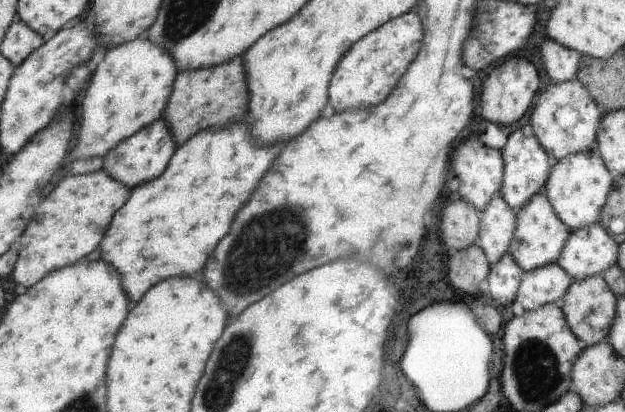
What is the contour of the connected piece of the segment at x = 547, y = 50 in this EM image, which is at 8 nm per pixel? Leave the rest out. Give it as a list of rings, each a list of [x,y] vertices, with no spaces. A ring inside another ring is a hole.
[[[551,38],[545,39],[545,43],[541,45],[543,69],[549,75],[549,79],[555,81],[555,83],[573,79],[581,59],[582,57],[577,51],[573,51],[569,47],[563,47]]]

